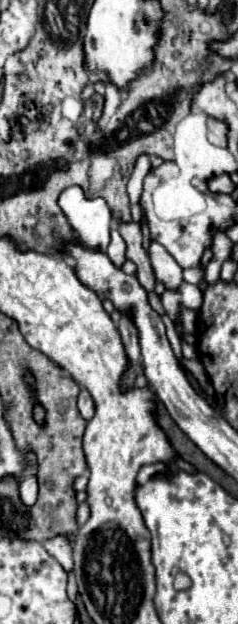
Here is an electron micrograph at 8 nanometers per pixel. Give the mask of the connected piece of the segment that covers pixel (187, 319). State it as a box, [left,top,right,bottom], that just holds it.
[179,310,197,334]

